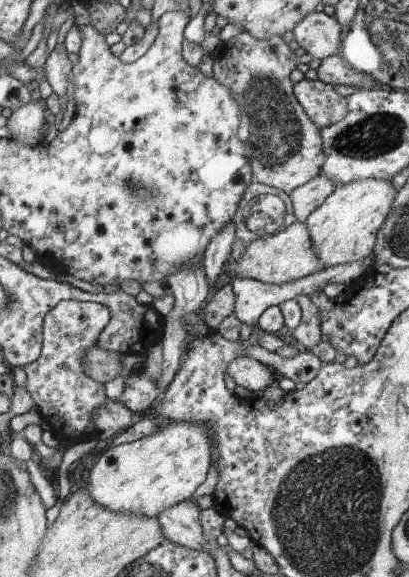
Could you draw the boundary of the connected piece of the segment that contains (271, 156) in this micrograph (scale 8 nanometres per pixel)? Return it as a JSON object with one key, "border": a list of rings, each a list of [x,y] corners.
{"border":[[[243,32],[238,38],[220,42],[210,54],[213,59],[213,77],[222,84],[230,86],[236,95],[240,107],[243,108],[243,122],[240,125],[239,137],[251,148],[248,159],[251,160],[255,180],[274,187],[285,193],[292,194],[298,187],[319,177],[327,152],[324,151],[324,139],[320,128],[307,115],[304,107],[295,95],[295,85],[290,81],[290,73],[299,63],[299,52],[292,51],[290,45],[278,35],[270,39],[256,39],[250,33]]]}

